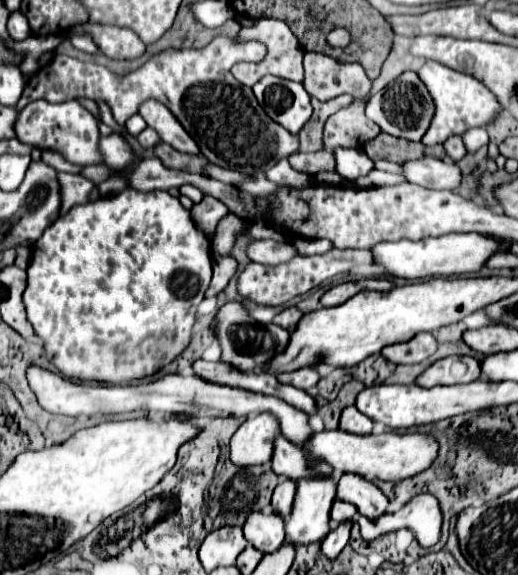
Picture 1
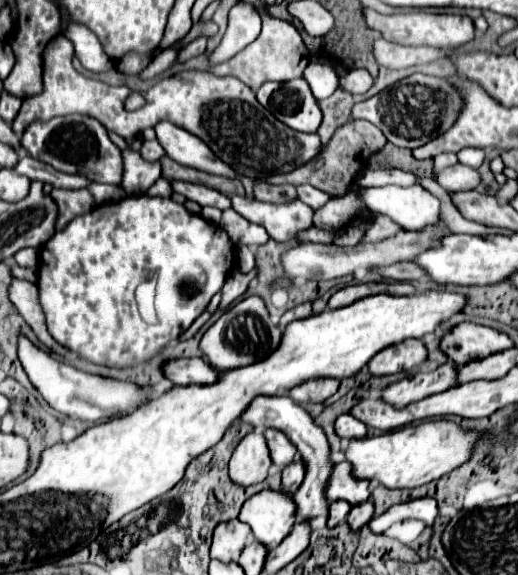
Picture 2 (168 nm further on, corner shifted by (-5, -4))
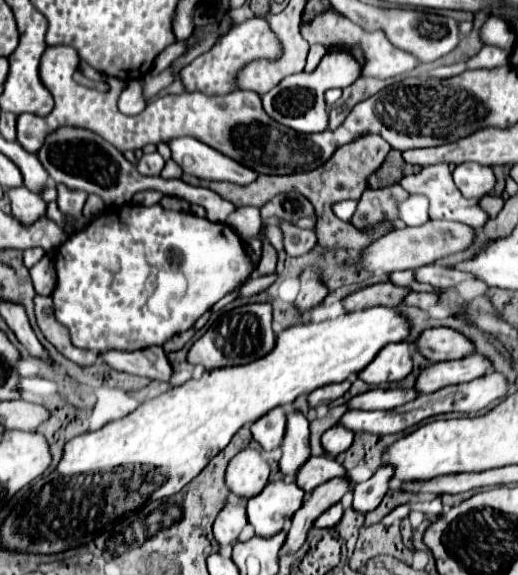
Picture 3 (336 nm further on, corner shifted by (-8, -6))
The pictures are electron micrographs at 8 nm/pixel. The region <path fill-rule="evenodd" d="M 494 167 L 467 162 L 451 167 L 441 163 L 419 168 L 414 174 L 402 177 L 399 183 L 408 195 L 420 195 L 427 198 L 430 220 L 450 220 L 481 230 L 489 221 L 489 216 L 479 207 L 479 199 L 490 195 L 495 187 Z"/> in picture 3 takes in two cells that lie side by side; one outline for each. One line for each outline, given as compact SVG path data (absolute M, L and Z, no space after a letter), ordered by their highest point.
M472 162L453 166L452 177L464 198L481 199L485 195L490 195L497 182L494 167Z
M441 163L419 168L414 174L402 177L399 183L408 195L420 195L427 198L430 220L461 222L472 226L476 231L481 230L490 220L485 211L479 207L478 198L464 198L461 191L456 188L452 177L452 167L448 164Z

